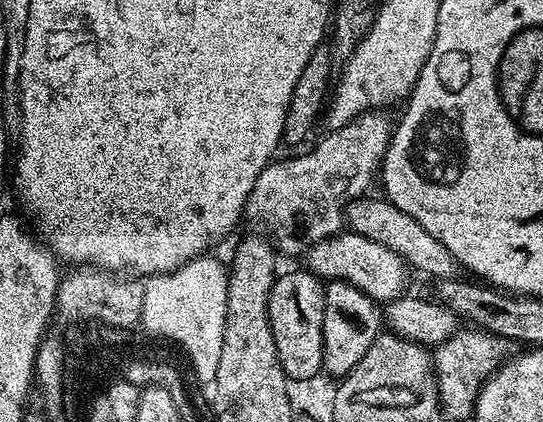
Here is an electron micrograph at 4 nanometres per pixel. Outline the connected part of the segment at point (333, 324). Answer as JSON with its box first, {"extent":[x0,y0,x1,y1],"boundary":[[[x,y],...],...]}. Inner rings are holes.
{"extent":[322,280,384,378],"boundary":[[[345,280],[329,281],[325,285],[324,295],[326,306],[322,323],[322,333],[324,334],[322,367],[327,373],[330,371],[335,378],[341,378],[353,370],[356,362],[360,362],[360,358],[364,358],[364,354],[368,354],[368,346],[372,346],[372,342],[380,334],[384,312],[379,301],[367,296],[361,289],[346,283]]]}

